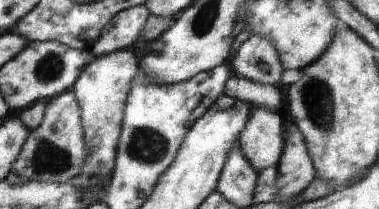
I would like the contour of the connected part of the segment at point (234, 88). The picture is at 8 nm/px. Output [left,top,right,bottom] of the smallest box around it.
[223,74,281,109]

